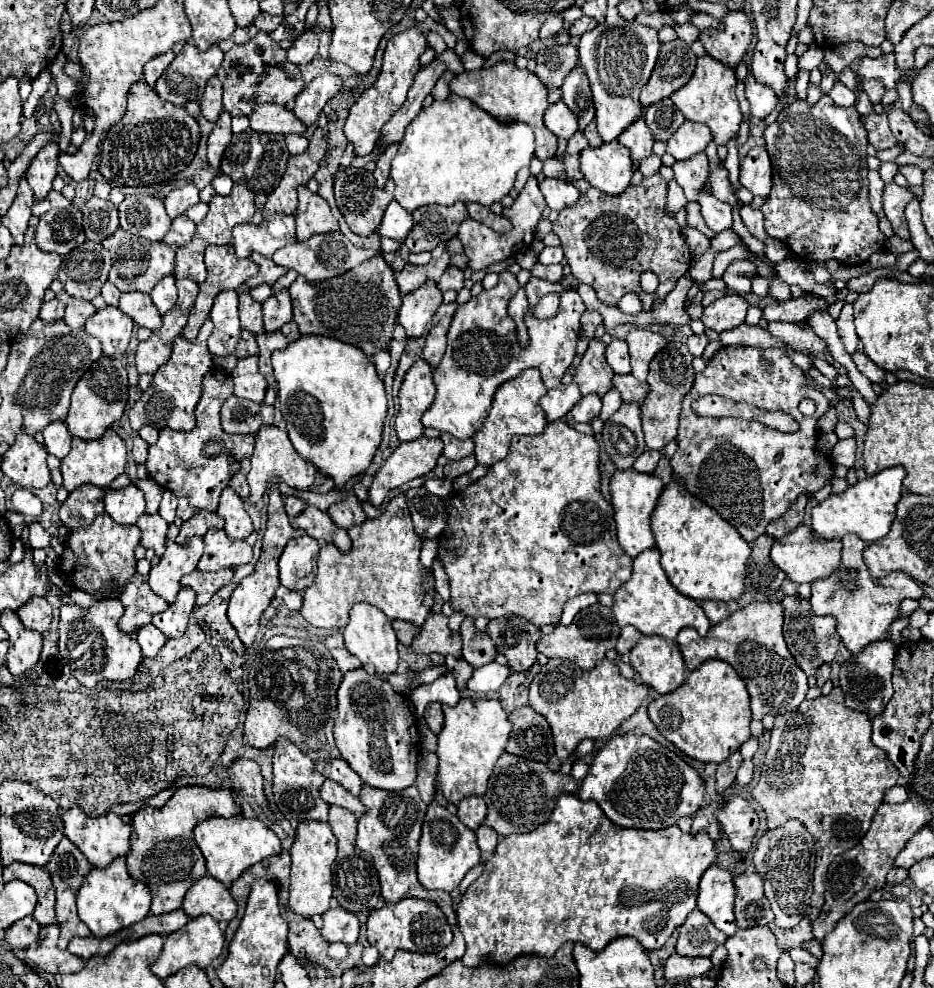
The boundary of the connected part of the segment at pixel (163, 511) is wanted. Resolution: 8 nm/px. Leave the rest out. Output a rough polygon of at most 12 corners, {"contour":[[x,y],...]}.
{"contour":[[164,491],[160,515],[174,523],[176,497],[172,491]]}

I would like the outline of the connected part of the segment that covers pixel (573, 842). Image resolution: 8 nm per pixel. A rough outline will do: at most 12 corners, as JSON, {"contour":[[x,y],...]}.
{"contour":[[594,801],[504,837],[458,907],[462,963],[660,949],[716,861],[706,831]]}

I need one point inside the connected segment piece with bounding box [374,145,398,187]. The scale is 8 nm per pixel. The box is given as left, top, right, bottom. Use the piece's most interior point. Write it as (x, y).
(382, 170)

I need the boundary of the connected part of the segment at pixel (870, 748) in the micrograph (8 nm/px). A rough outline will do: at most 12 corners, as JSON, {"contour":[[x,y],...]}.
{"contour":[[844,693],[778,715],[752,797],[768,829],[832,859],[870,829],[898,769]]}

